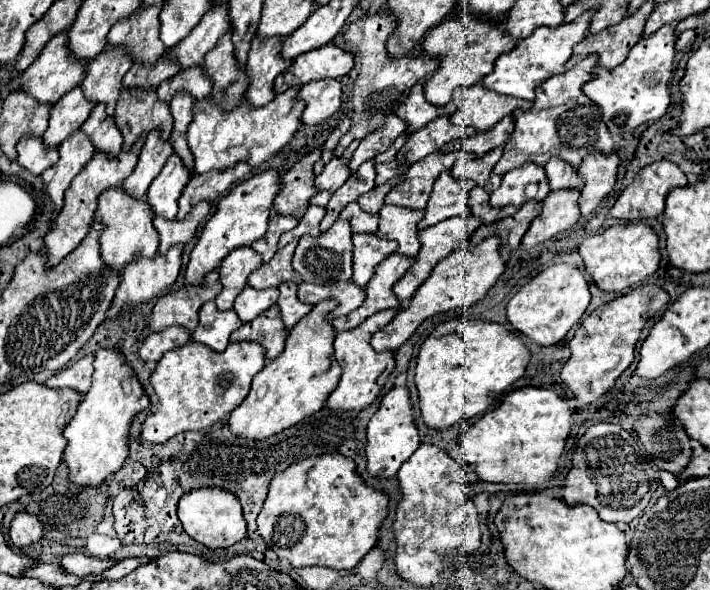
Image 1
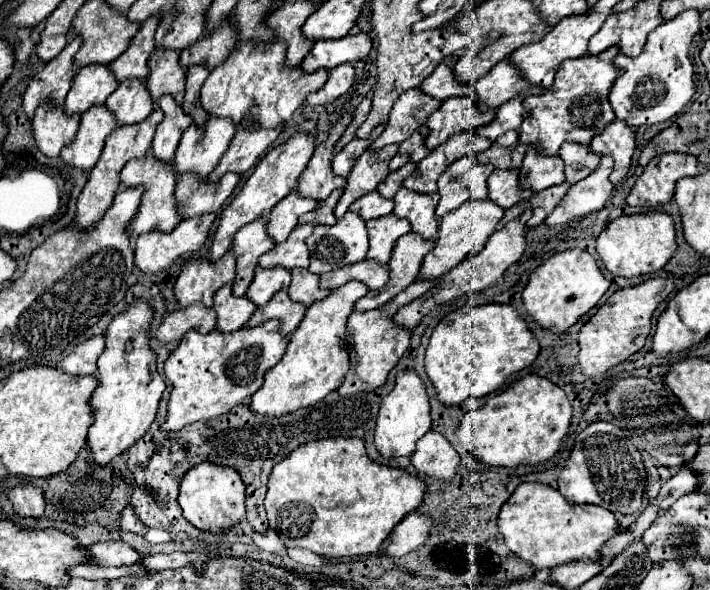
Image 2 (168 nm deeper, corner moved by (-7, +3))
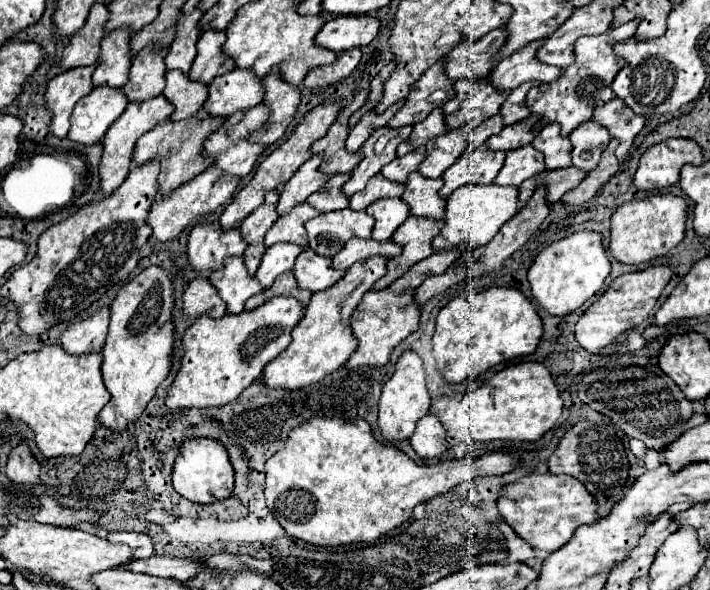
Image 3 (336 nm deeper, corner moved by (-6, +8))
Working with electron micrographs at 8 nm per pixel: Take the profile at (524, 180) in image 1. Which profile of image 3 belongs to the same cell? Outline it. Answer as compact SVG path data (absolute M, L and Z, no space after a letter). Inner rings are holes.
M547 124L531 144L545 154L547 170L567 168L571 164L571 140L561 136L559 124Z

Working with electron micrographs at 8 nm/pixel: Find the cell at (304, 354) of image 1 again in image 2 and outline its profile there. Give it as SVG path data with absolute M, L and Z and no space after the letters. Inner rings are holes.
M350 281L332 291L326 299L308 307L306 317L292 333L286 353L278 365L268 369L264 385L252 395L250 409L264 417L282 417L294 413L294 409L312 407L328 393L336 391L348 373L348 349L346 349L346 319L354 311L354 303L368 293L368 287L360 281Z

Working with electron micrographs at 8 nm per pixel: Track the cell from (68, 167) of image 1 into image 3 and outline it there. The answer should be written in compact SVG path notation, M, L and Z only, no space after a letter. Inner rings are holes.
M95 86L93 92L75 106L67 138L77 144L95 144L103 140L107 128L125 112L129 104L125 98L121 88Z

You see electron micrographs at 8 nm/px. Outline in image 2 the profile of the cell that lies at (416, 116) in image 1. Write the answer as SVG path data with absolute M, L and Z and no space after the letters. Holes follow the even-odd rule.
M446 57L434 69L434 73L420 85L420 91L432 99L438 99L440 103L450 97L462 97L462 95L472 97L474 87L456 83L456 79L452 77L452 65L454 65L454 57Z

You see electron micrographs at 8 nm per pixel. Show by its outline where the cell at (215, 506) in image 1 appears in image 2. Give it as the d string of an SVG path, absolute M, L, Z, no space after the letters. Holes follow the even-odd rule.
M200 463L184 475L184 481L180 483L178 503L184 511L184 519L190 521L200 531L222 535L234 529L246 517L244 483L240 475L230 467L220 467L212 463Z

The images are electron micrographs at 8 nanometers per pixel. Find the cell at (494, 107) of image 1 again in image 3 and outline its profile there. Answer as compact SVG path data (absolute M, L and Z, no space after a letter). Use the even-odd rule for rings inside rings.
M543 40L531 42L523 50L519 50L513 56L501 60L493 68L493 72L489 76L491 84L497 90L503 92L503 90L513 90L519 84L529 82L529 80L539 80L539 82L553 82L553 80L557 80L561 76L563 68L547 66L547 64L537 60L535 52L539 50L541 44L543 44Z

